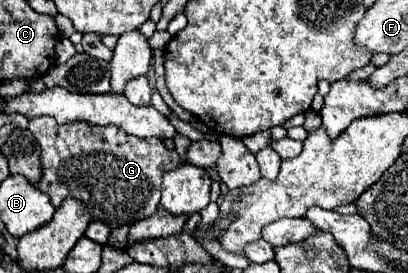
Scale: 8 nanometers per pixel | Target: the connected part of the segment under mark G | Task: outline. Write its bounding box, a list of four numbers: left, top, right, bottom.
[28,118,182,228]

